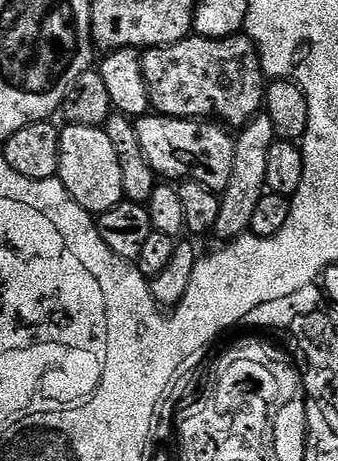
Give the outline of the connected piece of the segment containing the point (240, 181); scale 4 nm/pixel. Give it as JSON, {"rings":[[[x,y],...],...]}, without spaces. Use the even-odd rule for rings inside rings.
{"rings":[[[261,111],[250,118],[235,134],[234,168],[230,171],[230,183],[220,193],[220,210],[218,223],[214,230],[221,242],[233,241],[236,237],[250,230],[250,218],[258,208],[258,199],[266,192],[266,158],[270,155],[270,147],[277,140],[274,123],[270,123],[268,114]]]}

